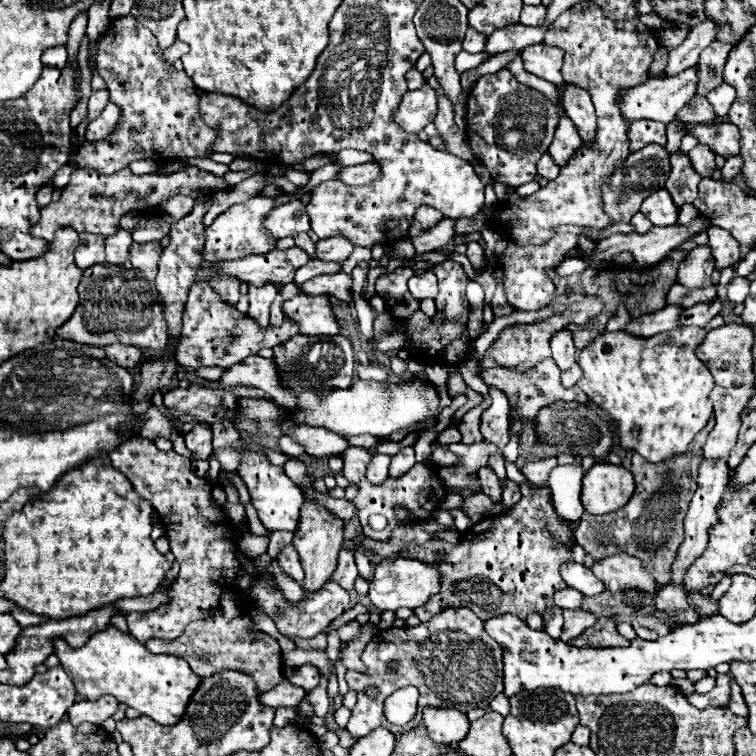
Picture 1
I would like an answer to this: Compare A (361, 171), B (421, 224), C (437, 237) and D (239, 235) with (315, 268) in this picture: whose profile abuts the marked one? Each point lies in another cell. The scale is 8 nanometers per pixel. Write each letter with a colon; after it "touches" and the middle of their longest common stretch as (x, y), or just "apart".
A: apart
B: apart
C: apart
D: apart

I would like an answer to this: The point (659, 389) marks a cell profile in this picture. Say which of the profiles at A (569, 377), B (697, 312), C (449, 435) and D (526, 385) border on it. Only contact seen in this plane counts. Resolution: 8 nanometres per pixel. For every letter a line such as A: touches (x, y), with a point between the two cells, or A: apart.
A: touches (582, 372)
B: touches (693, 325)
C: apart
D: touches (583, 392)

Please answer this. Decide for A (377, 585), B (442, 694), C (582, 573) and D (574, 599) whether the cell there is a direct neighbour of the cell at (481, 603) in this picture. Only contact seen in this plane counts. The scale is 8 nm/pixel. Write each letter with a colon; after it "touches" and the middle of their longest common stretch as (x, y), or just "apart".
A: touches (436, 593)
B: touches (456, 607)
C: touches (561, 574)
D: touches (555, 592)

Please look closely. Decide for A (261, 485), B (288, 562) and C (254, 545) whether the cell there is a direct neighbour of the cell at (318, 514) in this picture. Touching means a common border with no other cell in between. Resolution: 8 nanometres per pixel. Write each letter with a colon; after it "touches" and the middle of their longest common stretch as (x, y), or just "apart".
A: touches (298, 515)
B: touches (299, 562)
C: apart

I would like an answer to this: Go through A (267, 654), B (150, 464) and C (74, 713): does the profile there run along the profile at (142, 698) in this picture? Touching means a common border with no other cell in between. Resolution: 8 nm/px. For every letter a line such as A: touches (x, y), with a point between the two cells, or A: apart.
A: touches (187, 663)
B: touches (135, 638)
C: touches (100, 697)

